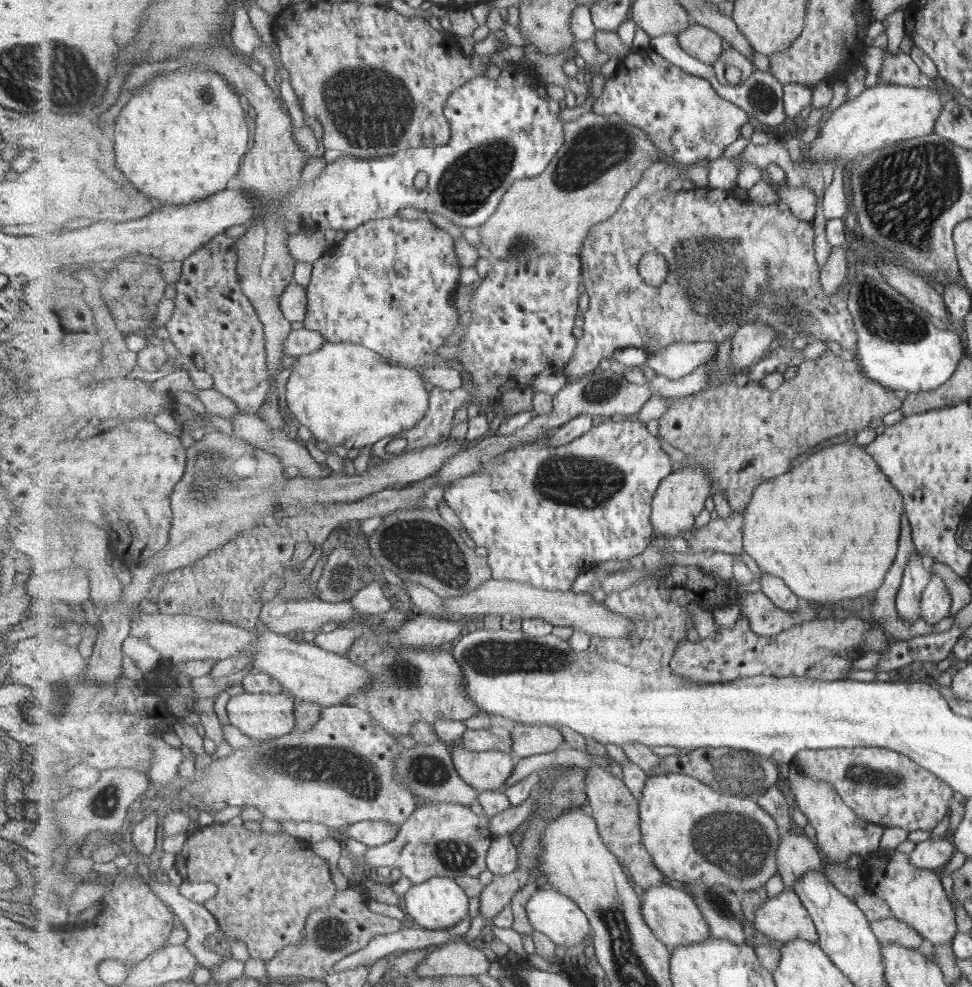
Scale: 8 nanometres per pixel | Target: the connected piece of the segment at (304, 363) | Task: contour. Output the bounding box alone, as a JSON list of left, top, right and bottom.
[287,340,431,449]

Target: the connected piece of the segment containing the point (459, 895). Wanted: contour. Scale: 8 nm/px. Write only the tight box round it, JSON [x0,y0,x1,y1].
[403,876,472,930]

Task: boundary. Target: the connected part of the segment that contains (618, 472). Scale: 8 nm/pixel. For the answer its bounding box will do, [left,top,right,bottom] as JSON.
[444,420,677,591]

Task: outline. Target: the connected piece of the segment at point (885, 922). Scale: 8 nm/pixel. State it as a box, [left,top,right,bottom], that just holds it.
[872,916,924,949]

